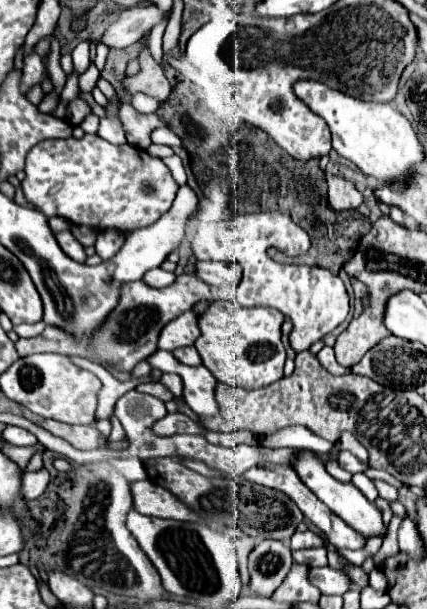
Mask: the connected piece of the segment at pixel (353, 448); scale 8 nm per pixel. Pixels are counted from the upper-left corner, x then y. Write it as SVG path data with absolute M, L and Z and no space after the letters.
M343 432L341 438L337 440L337 448L339 450L349 450L351 454L355 454L359 458L359 462L369 464L369 454L365 450L365 446L351 434L351 432Z

